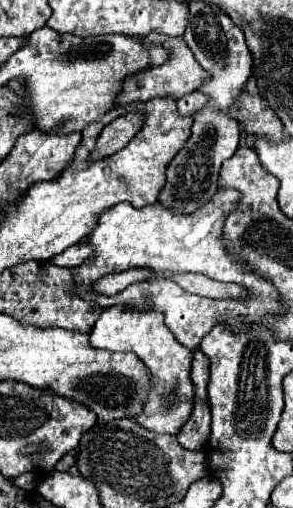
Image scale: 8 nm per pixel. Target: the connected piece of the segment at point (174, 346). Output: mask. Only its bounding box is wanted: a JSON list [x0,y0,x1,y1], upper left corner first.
[91,306,193,434]

